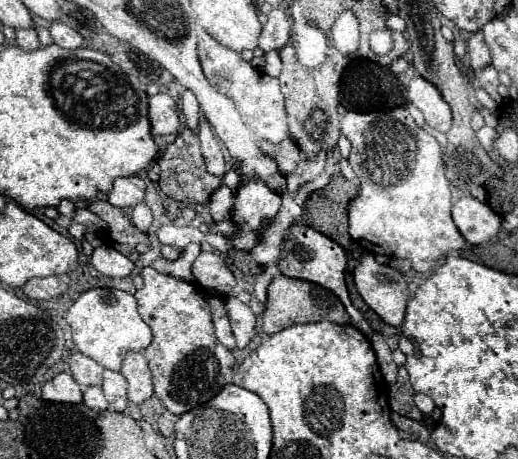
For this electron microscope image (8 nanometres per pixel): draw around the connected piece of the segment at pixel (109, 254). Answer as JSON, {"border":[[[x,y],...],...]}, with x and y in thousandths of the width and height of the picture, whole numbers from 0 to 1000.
{"border":[[[205,534],[185,538],[174,569],[205,603],[247,603],[255,595],[255,586],[259,586],[259,573],[251,573],[220,538],[205,538]]]}

